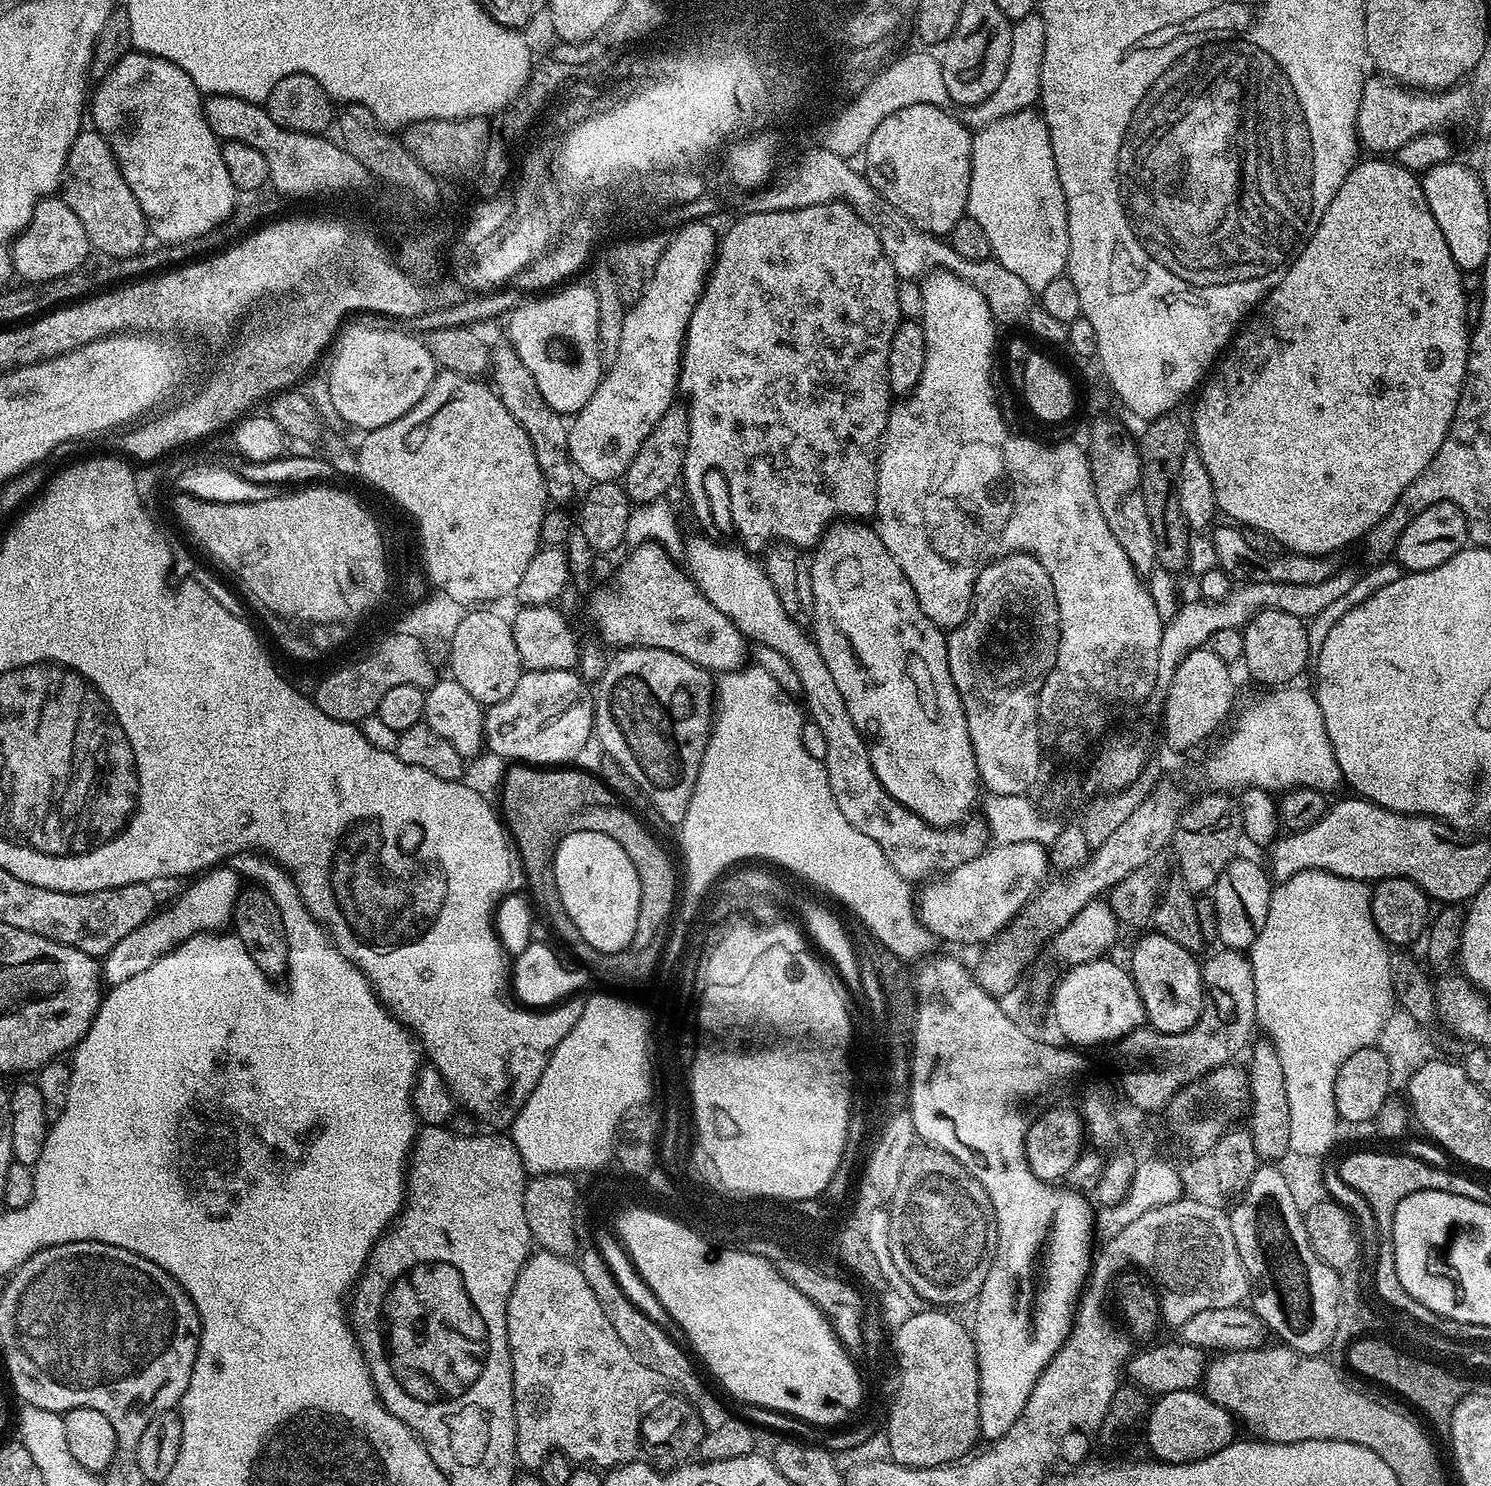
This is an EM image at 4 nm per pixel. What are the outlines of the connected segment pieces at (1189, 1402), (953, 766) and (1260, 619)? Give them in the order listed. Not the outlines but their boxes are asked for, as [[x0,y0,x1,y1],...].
[[1146,1390,1237,1464],[810,522,980,827],[1242,610,1309,686]]

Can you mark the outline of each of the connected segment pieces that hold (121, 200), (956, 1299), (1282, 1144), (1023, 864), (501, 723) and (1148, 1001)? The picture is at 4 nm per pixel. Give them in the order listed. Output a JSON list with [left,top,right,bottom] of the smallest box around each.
[[62,130,150,257],[887,1143,997,1306],[1246,1038,1290,1162],[918,841,1050,946],[484,671,594,766],[1130,932,1204,1032]]

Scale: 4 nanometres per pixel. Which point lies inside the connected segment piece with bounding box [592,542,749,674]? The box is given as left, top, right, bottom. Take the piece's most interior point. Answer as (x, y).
(649, 602)

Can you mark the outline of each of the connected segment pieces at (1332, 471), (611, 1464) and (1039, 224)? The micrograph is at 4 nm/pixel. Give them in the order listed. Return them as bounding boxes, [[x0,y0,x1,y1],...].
[[1190,158,1470,556],[506,1250,656,1470],[967,110,1068,294]]

